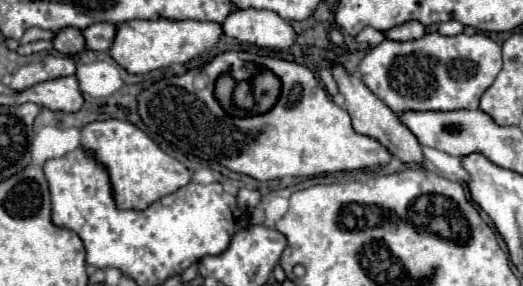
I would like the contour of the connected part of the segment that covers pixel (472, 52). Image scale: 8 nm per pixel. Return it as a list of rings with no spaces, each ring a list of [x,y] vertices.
[[[428,32],[410,42],[384,40],[360,62],[364,84],[398,116],[402,112],[478,110],[480,96],[492,86],[502,68],[500,46],[484,34],[442,36]]]

